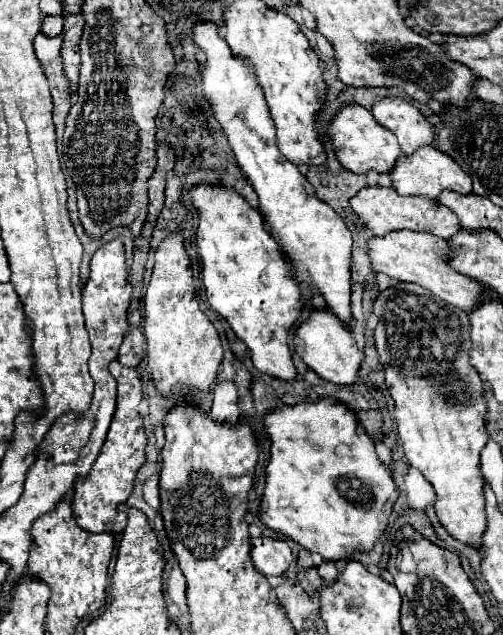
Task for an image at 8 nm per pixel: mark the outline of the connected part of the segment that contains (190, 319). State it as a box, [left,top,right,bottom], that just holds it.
[143,232,223,396]

